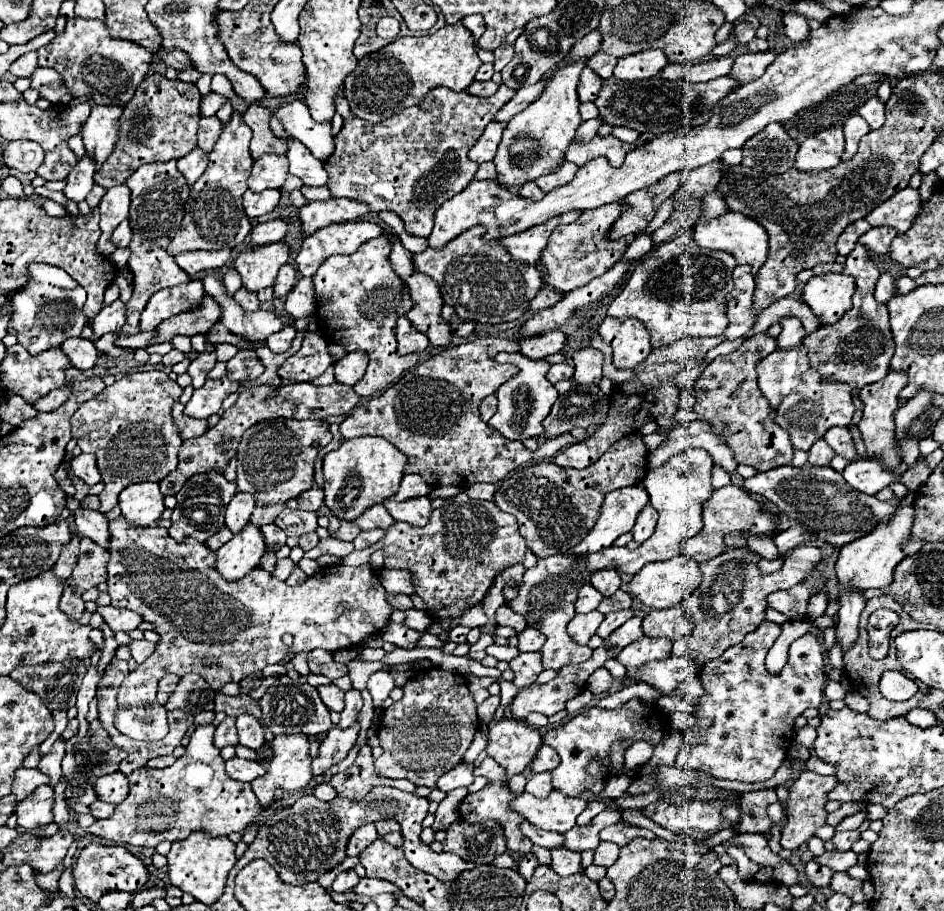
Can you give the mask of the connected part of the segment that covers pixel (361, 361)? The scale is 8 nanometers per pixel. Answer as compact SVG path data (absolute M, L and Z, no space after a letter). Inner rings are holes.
M352 351L346 353L342 359L336 361L336 381L338 383L346 383L346 385L354 385L356 381L360 381L366 373L368 367L368 355L364 351Z

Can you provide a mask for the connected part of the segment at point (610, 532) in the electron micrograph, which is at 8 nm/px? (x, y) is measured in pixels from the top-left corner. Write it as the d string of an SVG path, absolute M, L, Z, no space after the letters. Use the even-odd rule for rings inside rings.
M642 483L610 491L604 497L600 517L592 531L572 549L572 555L588 555L610 547L622 533L630 531L636 515L648 505L648 493Z

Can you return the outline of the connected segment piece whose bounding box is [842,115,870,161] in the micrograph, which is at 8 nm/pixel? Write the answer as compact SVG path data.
M854 115L850 117L846 123L844 123L844 137L846 137L846 149L844 149L844 155L842 155L842 161L848 161L854 157L854 153L858 151L858 141L862 135L866 135L870 131L868 123L860 117L860 115Z

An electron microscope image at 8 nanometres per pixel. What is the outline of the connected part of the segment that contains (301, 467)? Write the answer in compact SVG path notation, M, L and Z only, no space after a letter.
M268 419L252 425L240 439L238 445L238 491L254 495L256 507L252 513L254 525L266 525L276 519L290 497L314 487L314 459L318 451L332 441L328 421L308 419Z

